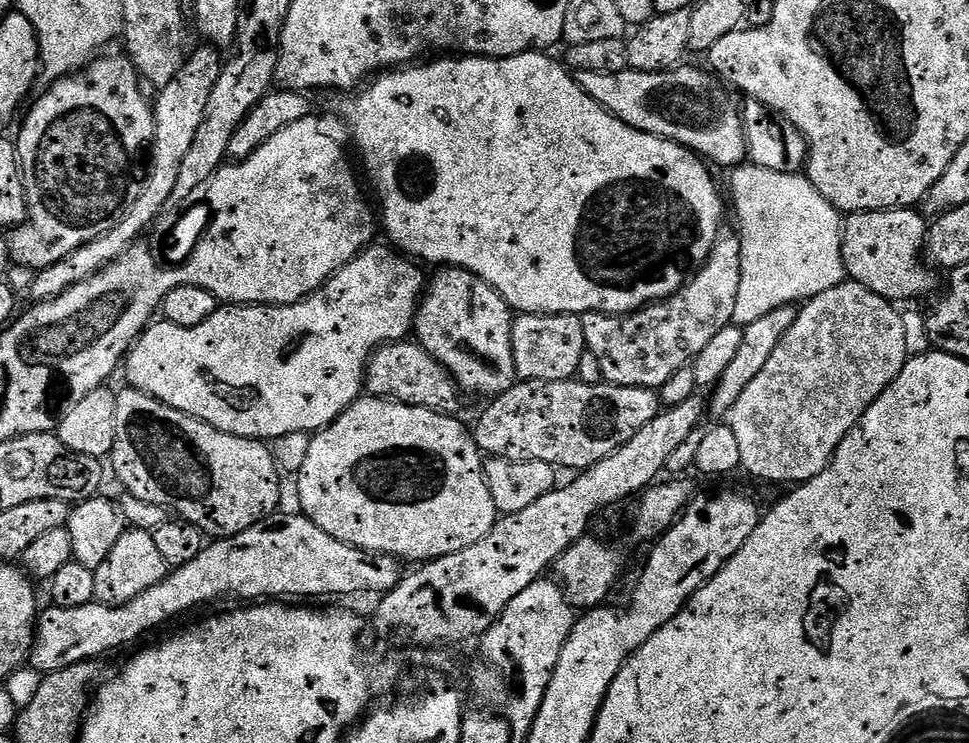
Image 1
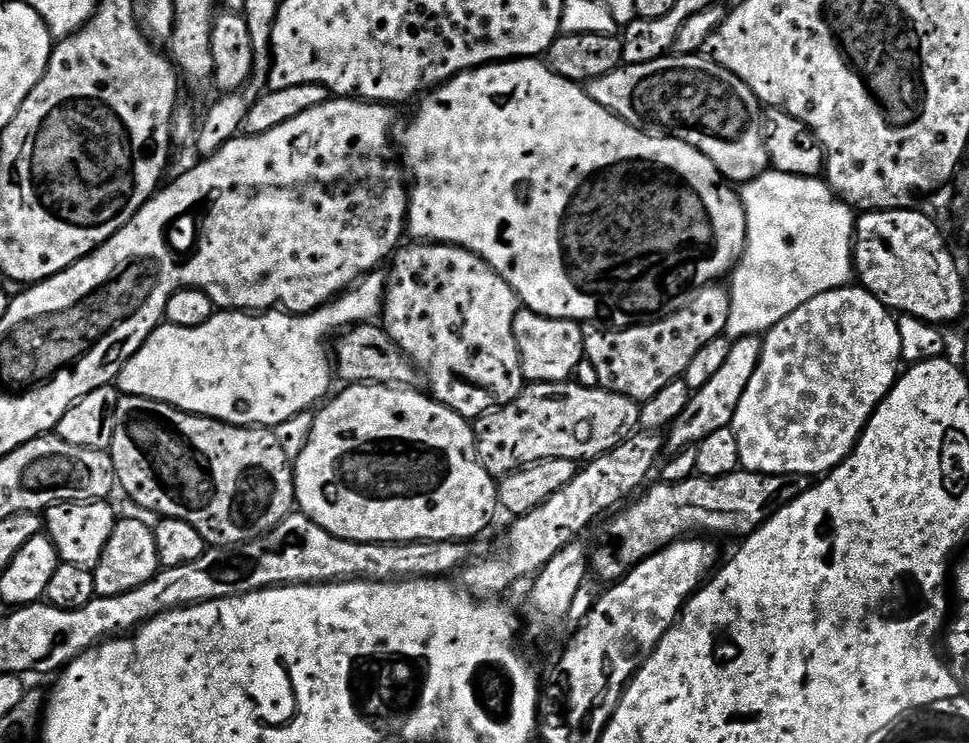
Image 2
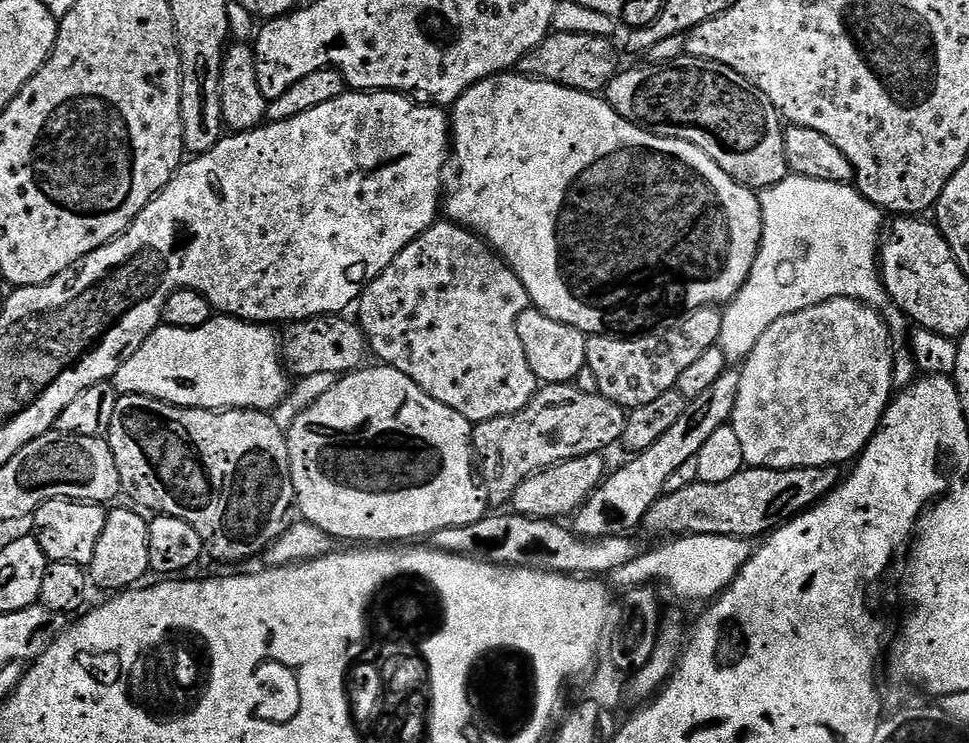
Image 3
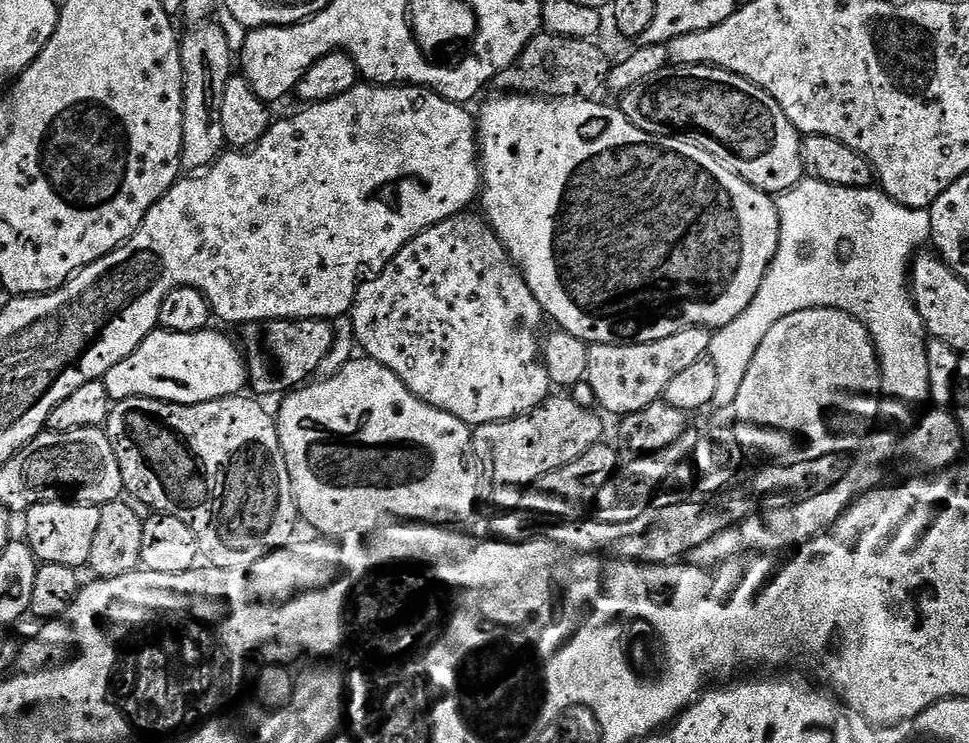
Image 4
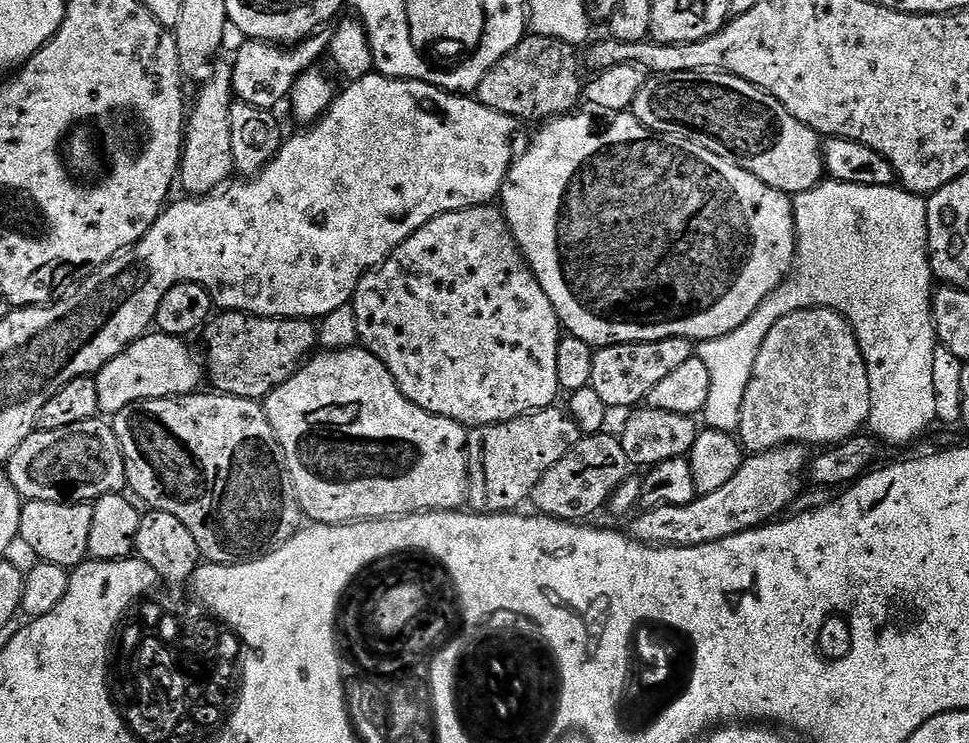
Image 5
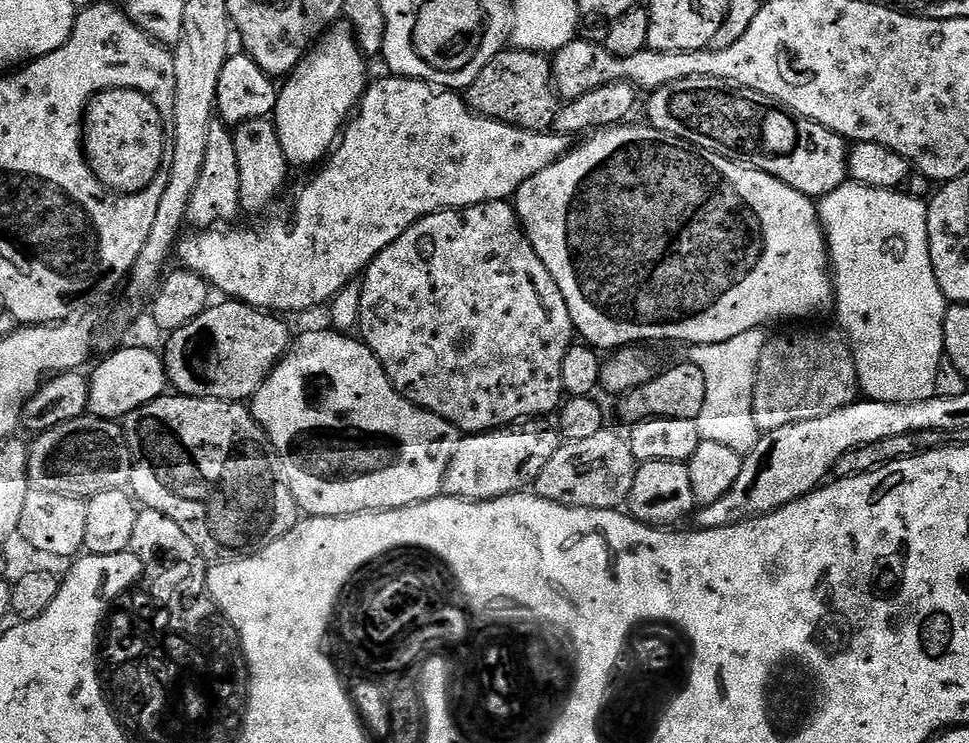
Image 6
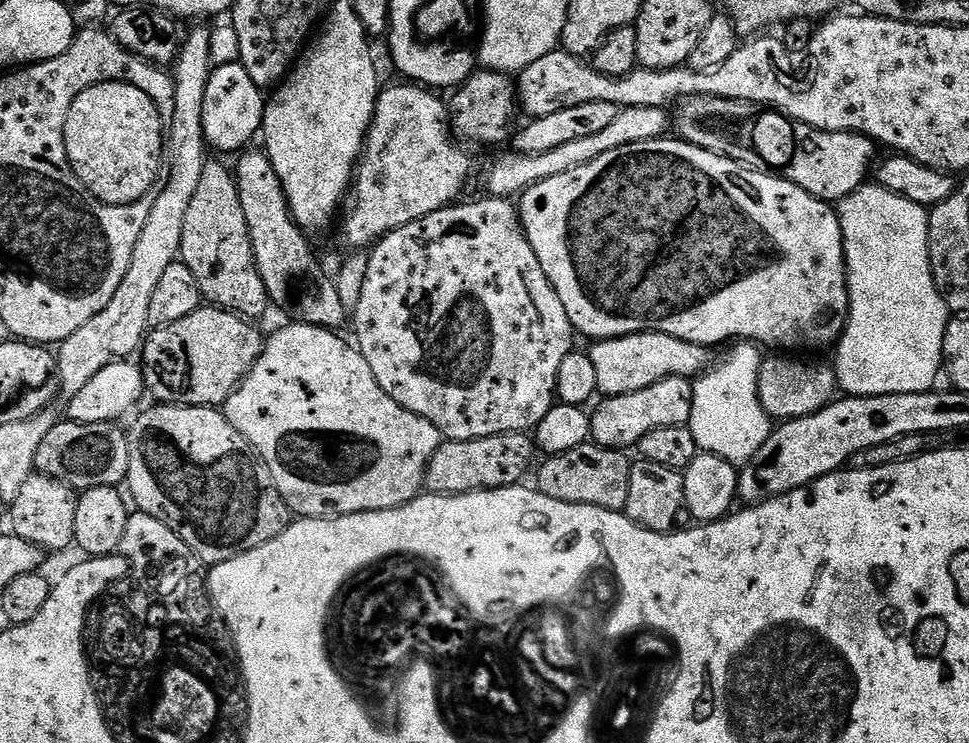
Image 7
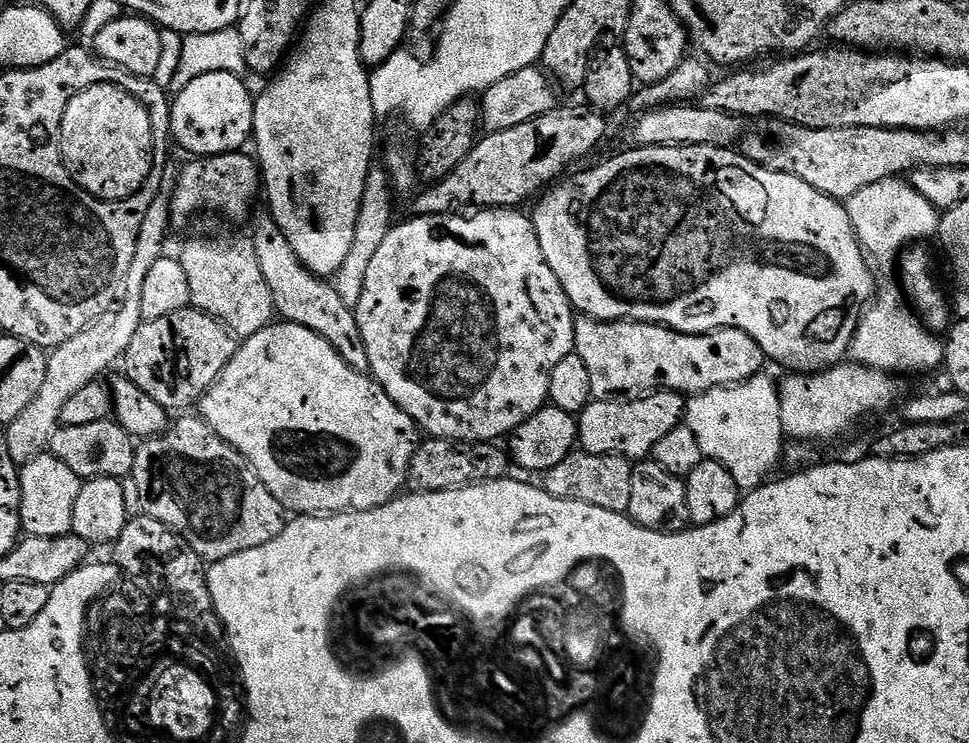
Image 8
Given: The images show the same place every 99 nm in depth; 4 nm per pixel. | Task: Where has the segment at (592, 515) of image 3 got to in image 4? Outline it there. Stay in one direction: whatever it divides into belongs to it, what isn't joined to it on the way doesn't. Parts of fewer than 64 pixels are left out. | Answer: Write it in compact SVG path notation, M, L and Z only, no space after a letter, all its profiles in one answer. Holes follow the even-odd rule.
M687 430L681 434L666 450L658 450L649 456L638 456L629 459L628 464L621 463L616 473L598 490L594 505L595 519L602 522L630 522L638 518L647 508L653 507L656 491L662 482L666 482L666 474L674 470L674 466L685 463L691 457L692 451L698 446L701 433L696 430Z

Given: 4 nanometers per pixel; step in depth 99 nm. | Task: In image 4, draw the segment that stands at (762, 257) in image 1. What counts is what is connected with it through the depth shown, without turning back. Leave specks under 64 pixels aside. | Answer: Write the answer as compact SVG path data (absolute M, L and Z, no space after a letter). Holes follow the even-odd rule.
M807 178L788 192L779 193L776 209L780 219L778 250L757 293L732 322L712 332L707 359L712 361L718 378L718 390L714 390L715 407L731 409L734 398L738 398L742 378L754 358L754 350L762 346L762 338L766 338L768 331L776 323L782 322L782 318L811 308L842 310L866 326L876 347L876 357L880 360L880 391L887 399L889 396L904 404L927 401L930 390L927 346L930 337L912 300L910 269L914 257L929 243L932 235L931 211L902 206L876 186L843 188Z

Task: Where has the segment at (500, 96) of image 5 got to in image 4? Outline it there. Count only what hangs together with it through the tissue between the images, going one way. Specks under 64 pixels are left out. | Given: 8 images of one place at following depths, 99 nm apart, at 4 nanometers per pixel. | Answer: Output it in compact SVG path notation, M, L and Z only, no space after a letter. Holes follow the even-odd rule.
M544 30L535 36L522 50L520 57L509 68L496 73L495 87L504 94L527 94L563 98L577 96L596 98L605 91L610 71L610 59L596 45L595 39L575 40L565 36L554 36Z

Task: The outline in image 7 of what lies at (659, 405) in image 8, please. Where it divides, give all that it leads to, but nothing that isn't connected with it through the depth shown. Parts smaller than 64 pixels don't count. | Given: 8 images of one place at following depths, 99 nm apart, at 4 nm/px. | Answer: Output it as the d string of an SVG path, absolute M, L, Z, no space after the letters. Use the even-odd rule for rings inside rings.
M665 376L654 382L654 386L646 386L646 390L601 399L601 404L590 412L591 443L617 450L635 449L640 440L650 434L650 430L658 430L662 426L687 425L692 413L692 386L693 381L683 376Z

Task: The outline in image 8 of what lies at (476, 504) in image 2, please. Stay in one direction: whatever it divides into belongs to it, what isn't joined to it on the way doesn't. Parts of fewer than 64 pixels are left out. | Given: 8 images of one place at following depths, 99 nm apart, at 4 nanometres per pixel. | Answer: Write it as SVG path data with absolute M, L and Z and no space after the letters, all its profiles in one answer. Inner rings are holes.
M287 322L268 324L262 330L258 330L258 334L247 337L237 347L234 358L230 358L230 362L222 370L222 374L214 382L214 386L210 386L208 393L200 400L198 415L200 419L208 423L210 430L214 430L214 434L218 434L218 438L222 438L230 446L234 446L234 450L248 461L248 465L255 470L258 478L262 478L262 482L268 487L270 494L274 494L274 498L278 498L282 507L289 513L299 514L304 518L312 518L317 514L365 512L371 508L380 508L384 504L389 504L391 500L395 500L397 496L401 495L402 489L408 483L410 462L414 458L418 443L418 429L416 423L410 418L410 414L403 412L386 395L383 388L372 379L371 375L350 367L340 357L338 350L334 350L334 346L330 346L330 342L326 342L326 338L314 334L314 330L306 330L306 326Z

